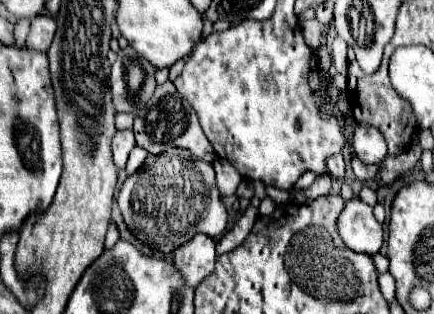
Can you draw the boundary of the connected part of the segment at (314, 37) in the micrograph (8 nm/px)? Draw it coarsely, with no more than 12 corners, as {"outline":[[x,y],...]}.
{"outline":[[319,21],[304,25],[303,34],[307,45],[317,51],[322,35],[327,36],[329,28]]}

